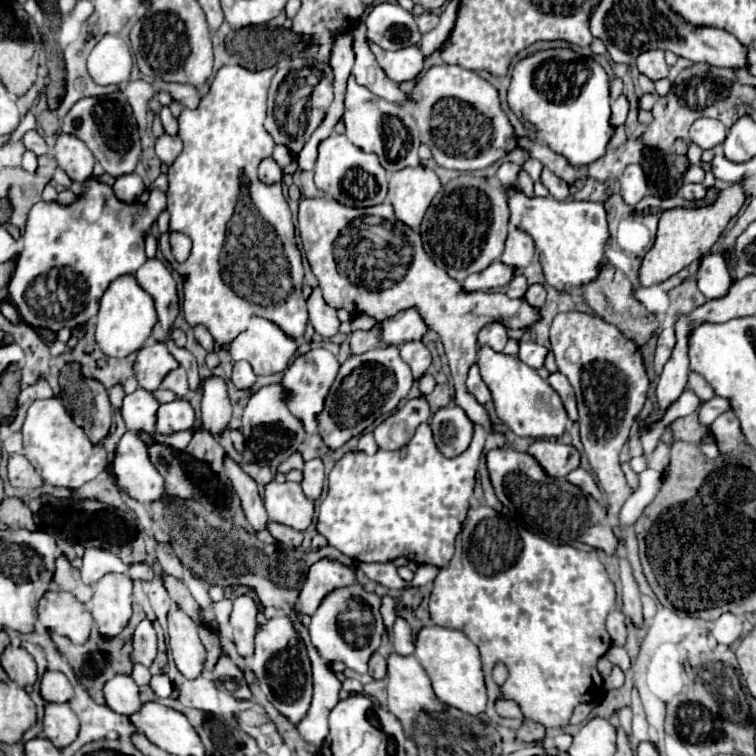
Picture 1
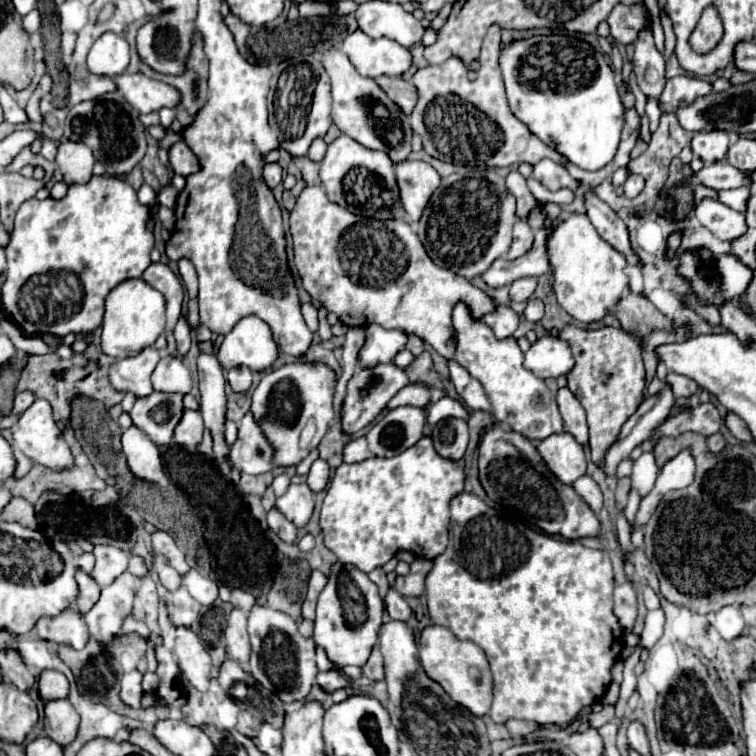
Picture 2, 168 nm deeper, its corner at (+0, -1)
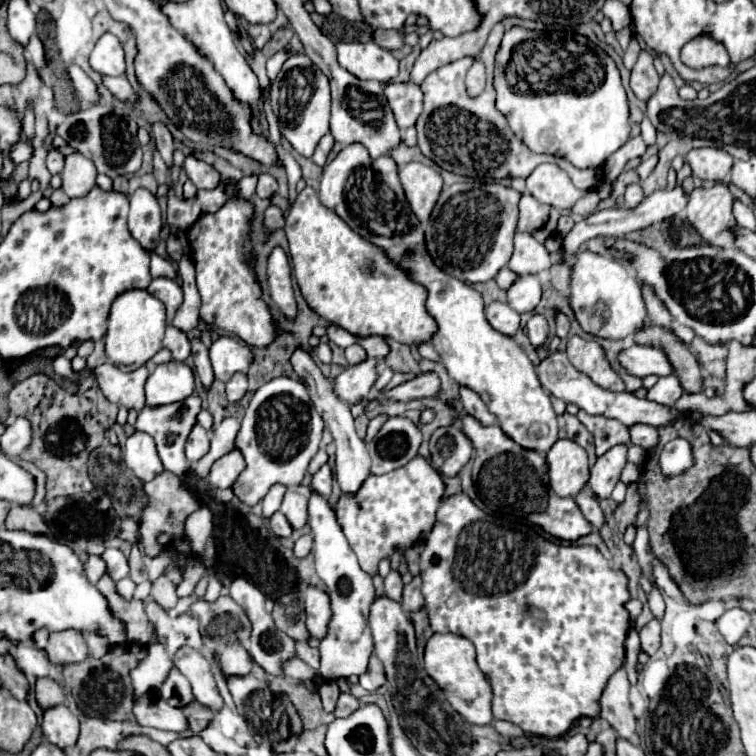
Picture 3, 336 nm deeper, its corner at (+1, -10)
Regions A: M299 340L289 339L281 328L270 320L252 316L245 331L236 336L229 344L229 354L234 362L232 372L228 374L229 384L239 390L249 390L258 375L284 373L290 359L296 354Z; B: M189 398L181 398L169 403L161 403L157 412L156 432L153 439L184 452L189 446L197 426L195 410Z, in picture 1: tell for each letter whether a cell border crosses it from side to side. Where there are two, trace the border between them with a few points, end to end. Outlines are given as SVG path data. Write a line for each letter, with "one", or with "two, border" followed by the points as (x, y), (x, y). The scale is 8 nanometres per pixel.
A: two, border (233, 361), (244, 359), (257, 375)
B: two, border (194, 429), (180, 429), (168, 435), (156, 432)

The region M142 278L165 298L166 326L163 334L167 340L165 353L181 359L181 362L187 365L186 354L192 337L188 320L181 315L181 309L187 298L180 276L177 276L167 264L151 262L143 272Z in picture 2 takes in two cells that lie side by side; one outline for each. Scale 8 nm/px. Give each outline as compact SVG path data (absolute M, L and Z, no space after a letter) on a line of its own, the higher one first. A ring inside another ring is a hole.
M151 262L151 265L143 272L142 278L165 298L166 326L163 334L167 340L165 353L181 359L181 362L187 365L186 356L177 352L174 337L174 325L179 321L179 318L182 318L181 309L187 301L184 284L182 284L180 276L177 276L167 264Z
M179 318L176 325L174 325L174 337L177 345L177 352L183 356L189 351L192 337L190 337L190 326L188 320L185 318Z

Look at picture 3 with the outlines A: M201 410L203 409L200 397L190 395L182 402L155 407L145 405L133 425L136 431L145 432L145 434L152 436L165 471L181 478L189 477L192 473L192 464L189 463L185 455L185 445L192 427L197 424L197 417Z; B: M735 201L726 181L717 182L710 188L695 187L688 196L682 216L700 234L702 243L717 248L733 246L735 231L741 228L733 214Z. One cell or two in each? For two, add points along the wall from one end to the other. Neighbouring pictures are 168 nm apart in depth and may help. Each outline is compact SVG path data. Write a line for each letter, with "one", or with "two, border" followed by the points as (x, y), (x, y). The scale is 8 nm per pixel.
A: one
B: one

